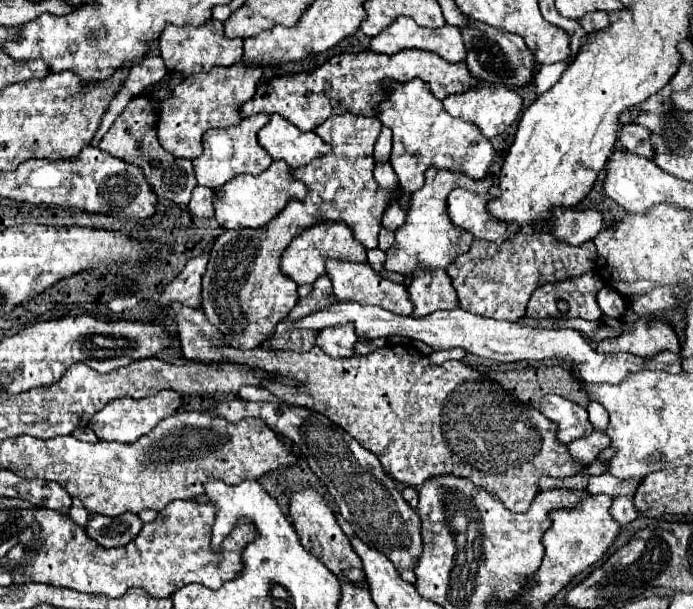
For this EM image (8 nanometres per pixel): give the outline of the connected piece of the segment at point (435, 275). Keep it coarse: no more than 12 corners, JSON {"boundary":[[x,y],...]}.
{"boundary":[[443,269],[421,271],[407,287],[423,317],[457,309],[457,291]]}

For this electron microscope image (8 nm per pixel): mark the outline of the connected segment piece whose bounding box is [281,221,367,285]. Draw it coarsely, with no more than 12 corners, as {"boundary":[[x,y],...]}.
{"boundary":[[343,223],[305,229],[281,257],[297,285],[325,275],[329,257],[367,261]]}

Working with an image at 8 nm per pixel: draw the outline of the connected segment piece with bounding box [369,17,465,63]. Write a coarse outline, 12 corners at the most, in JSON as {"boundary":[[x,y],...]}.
{"boundary":[[397,17],[371,39],[387,55],[425,49],[449,63],[465,61],[459,27],[425,29]]}

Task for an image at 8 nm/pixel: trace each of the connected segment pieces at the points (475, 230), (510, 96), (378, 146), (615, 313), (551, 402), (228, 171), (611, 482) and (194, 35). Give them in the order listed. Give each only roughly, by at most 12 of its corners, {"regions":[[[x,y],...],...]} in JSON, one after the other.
{"regions":[[[461,187],[447,197],[453,225],[475,239],[503,243],[519,231],[485,205],[491,193]],[[479,85],[443,105],[491,139],[519,117],[523,99]],[[383,127],[375,143],[375,161],[387,163],[391,155],[391,129]],[[603,287],[597,303],[607,317],[625,313],[625,299],[615,289]],[[543,395],[537,409],[557,425],[557,441],[593,431],[587,411],[561,395]],[[267,115],[209,129],[193,159],[199,185],[259,175],[273,161],[257,143]],[[611,473],[589,479],[589,493],[631,495],[641,481],[617,481]],[[223,23],[165,25],[159,51],[181,75],[229,67],[243,57],[243,39]]]}

